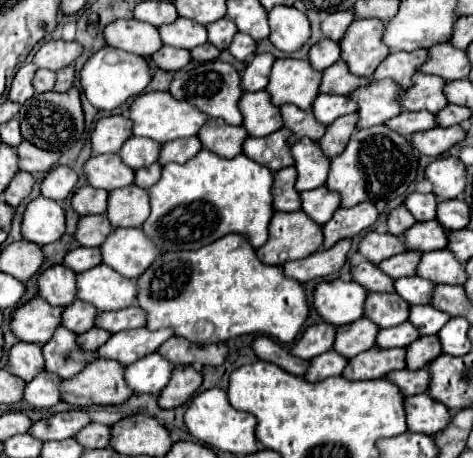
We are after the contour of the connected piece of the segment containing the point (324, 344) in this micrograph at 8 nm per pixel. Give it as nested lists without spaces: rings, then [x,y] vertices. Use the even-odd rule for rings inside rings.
[[[326,322],[312,324],[304,330],[300,340],[292,346],[290,354],[296,356],[296,358],[302,358],[302,360],[312,360],[314,356],[318,356],[318,354],[332,348],[334,336],[336,336],[334,326],[328,326]]]

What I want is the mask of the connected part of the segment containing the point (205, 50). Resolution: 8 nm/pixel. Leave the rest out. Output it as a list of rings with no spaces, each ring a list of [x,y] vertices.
[[[206,42],[204,46],[196,46],[196,50],[190,50],[190,56],[196,60],[196,62],[208,62],[208,60],[214,60],[218,58],[220,50],[216,46],[212,46],[210,42]]]

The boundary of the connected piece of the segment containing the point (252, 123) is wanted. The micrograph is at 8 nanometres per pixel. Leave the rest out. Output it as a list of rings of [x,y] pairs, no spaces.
[[[266,90],[246,92],[240,98],[238,108],[242,112],[242,126],[246,128],[248,136],[268,136],[282,128],[282,116],[278,108],[270,102]]]

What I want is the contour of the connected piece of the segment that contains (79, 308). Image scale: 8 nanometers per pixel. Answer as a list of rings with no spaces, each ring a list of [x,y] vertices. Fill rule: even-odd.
[[[74,300],[70,306],[64,308],[62,312],[62,326],[72,330],[74,334],[84,334],[90,328],[94,328],[94,320],[96,320],[98,310],[92,304]]]

